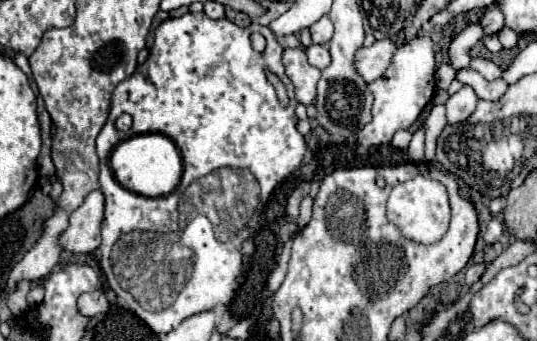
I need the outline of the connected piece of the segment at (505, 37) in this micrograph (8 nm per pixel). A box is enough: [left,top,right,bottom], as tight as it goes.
[497,28,517,48]

